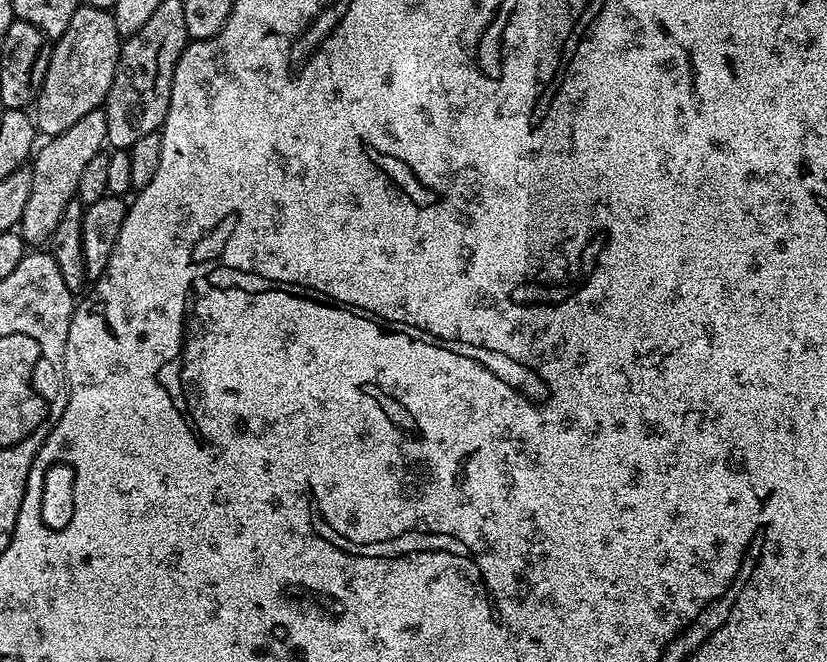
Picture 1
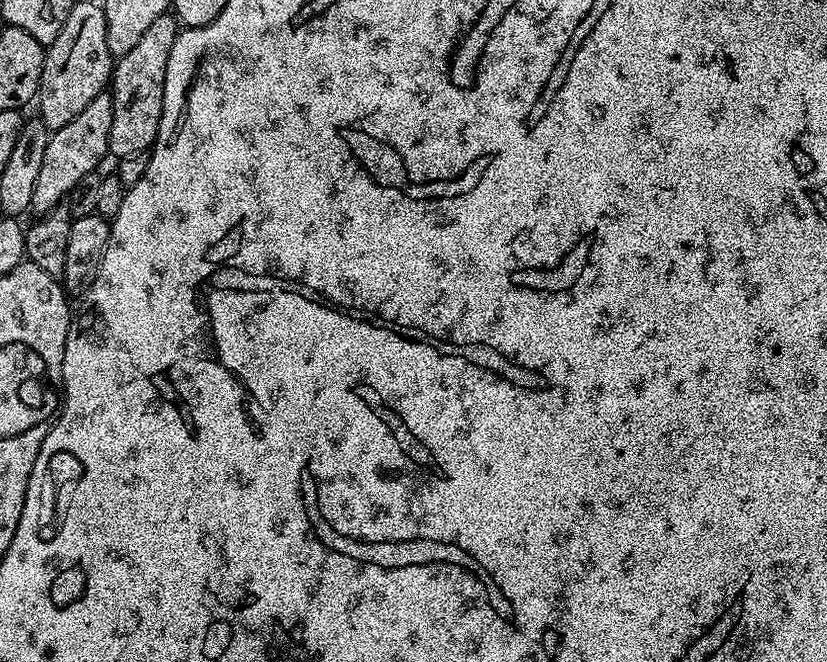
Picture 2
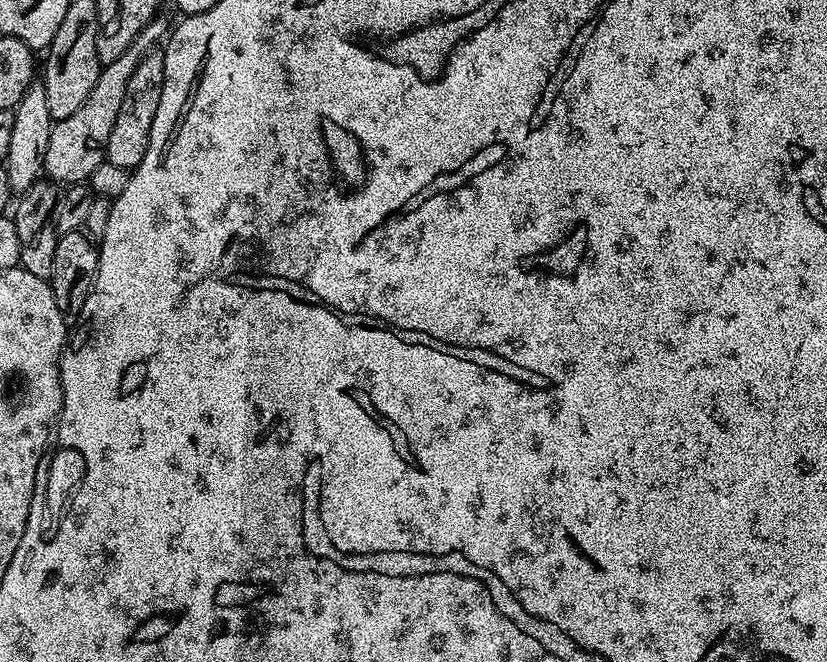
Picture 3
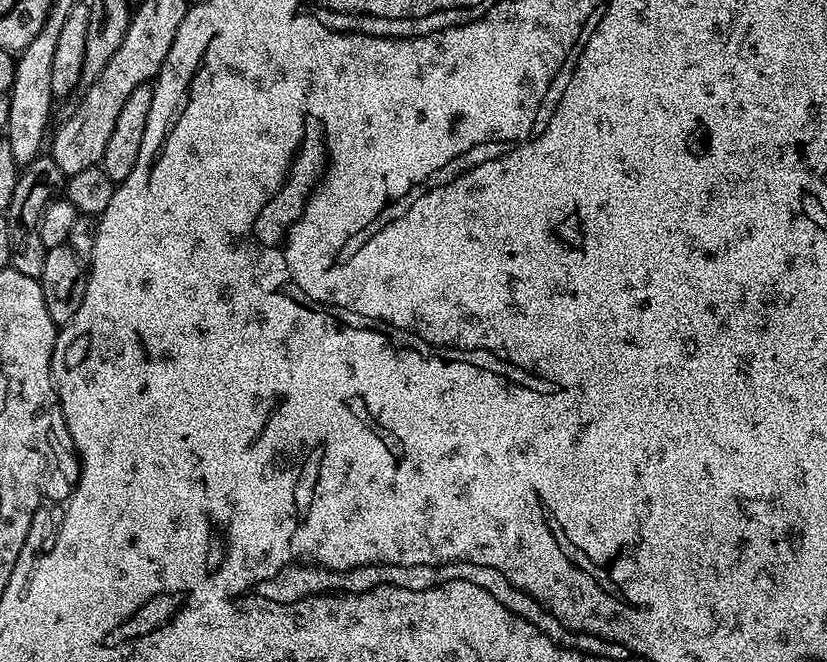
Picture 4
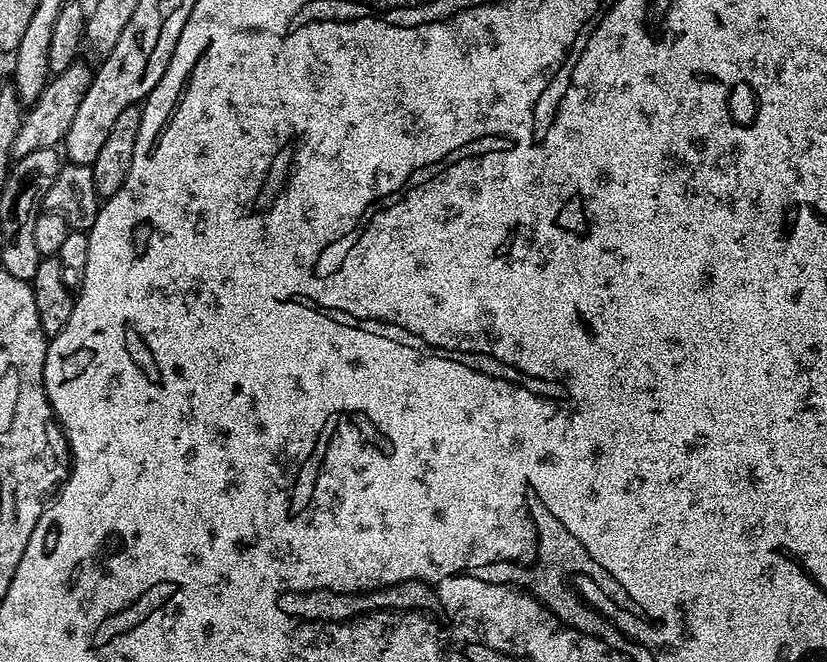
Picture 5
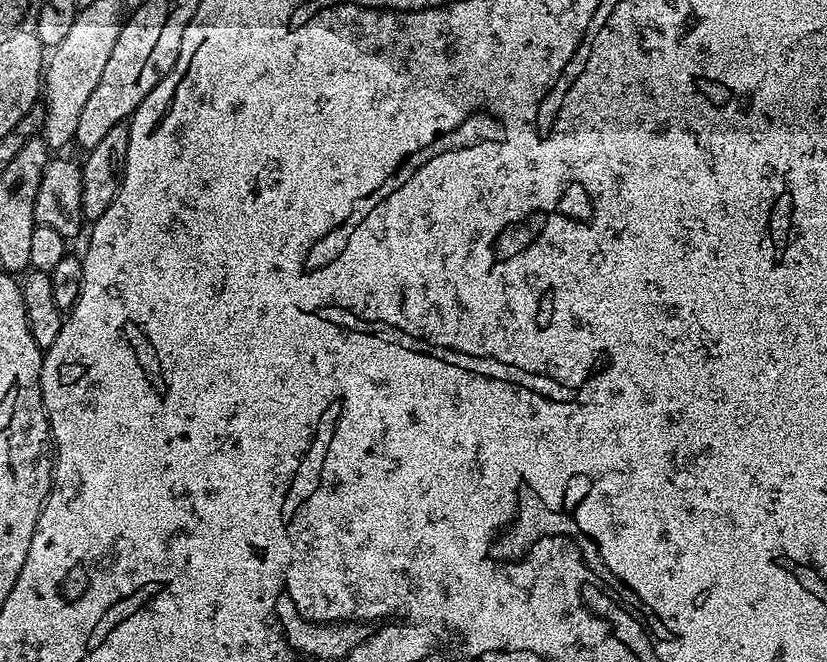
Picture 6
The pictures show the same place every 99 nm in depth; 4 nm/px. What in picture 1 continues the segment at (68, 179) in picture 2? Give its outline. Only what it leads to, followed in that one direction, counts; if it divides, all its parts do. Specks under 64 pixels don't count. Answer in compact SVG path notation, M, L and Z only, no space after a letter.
M103 107L90 110L90 114L78 118L70 130L62 130L62 134L51 137L39 145L34 159L31 161L34 186L30 190L30 198L26 202L26 210L22 210L22 218L18 225L20 236L25 245L44 246L54 234L54 226L58 226L58 218L62 218L62 210L76 199L78 181L96 156L105 151L108 144L108 127Z

